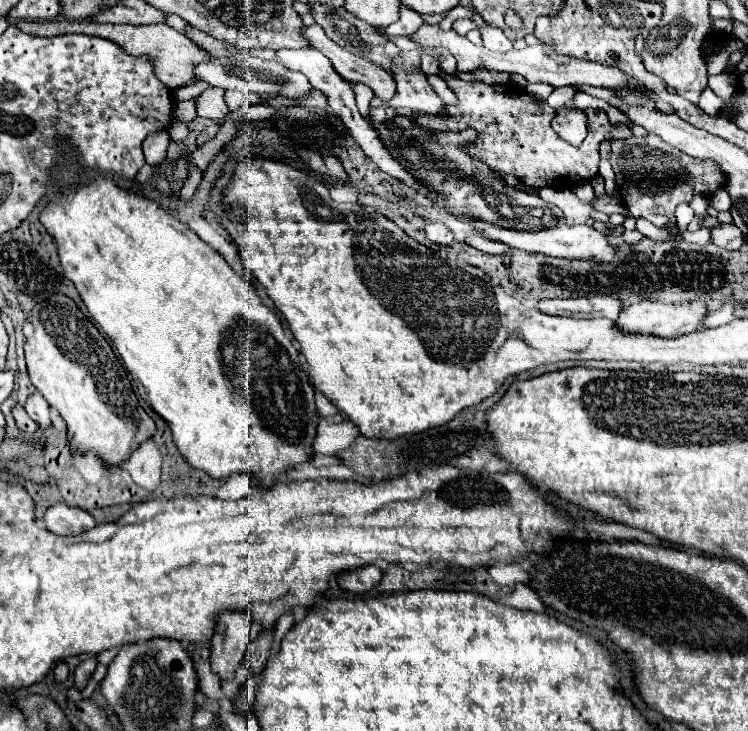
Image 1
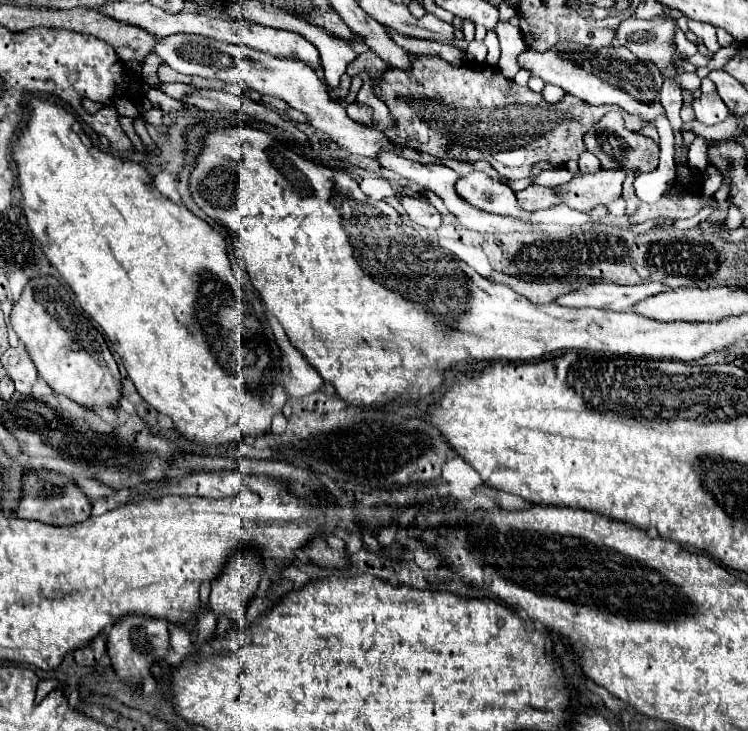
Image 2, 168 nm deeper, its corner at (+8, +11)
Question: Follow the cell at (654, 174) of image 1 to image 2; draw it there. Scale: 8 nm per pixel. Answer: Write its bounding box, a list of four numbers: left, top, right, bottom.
[585,111,659,215]

